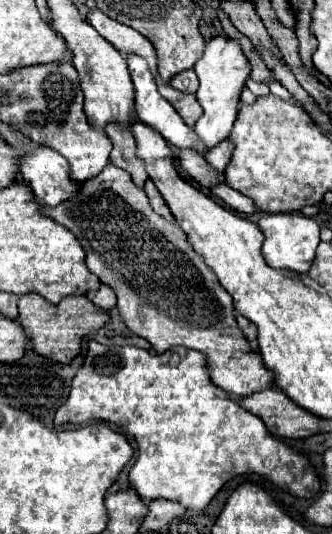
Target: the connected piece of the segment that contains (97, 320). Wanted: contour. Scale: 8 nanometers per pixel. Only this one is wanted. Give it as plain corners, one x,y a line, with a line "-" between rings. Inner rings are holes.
23,294
17,302
19,324
23,326
35,354
51,358
53,362
69,364
81,350
81,338
97,332
107,324
109,314
97,308
87,296
65,296
59,304
51,304
39,294

